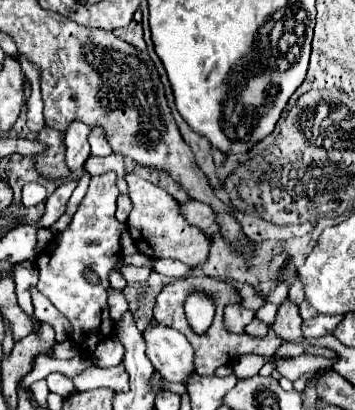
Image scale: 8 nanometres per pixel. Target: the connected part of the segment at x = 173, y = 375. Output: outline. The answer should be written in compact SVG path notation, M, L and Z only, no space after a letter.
M147 326L145 332L147 358L153 362L155 370L169 382L185 384L195 372L193 348L187 338L167 326Z

